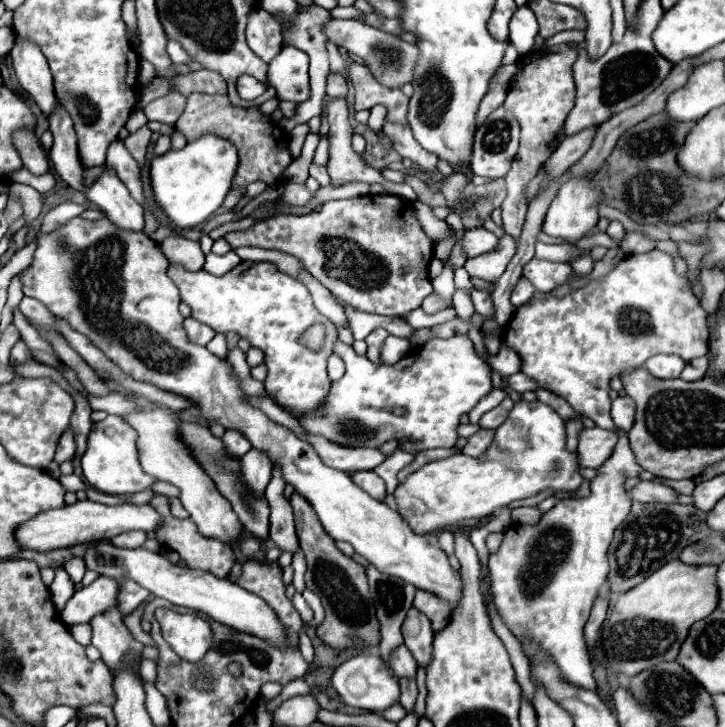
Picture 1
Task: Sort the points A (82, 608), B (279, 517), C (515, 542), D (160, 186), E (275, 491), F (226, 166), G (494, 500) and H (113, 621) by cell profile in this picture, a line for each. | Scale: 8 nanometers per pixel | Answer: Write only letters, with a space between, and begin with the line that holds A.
A
B E
C
D F
G
H

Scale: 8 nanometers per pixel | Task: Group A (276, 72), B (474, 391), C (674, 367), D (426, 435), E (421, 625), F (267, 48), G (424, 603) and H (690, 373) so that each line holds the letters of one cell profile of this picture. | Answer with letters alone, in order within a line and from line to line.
A
B D
C
E
F
G
H

